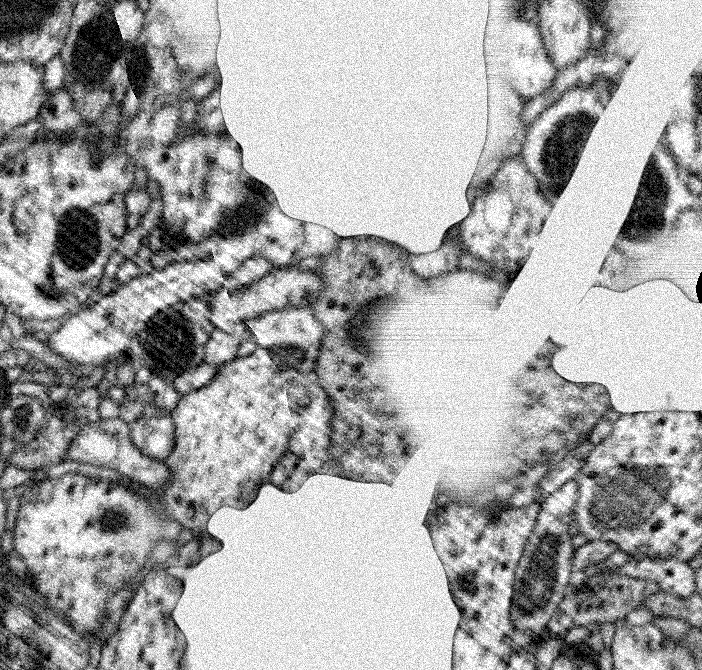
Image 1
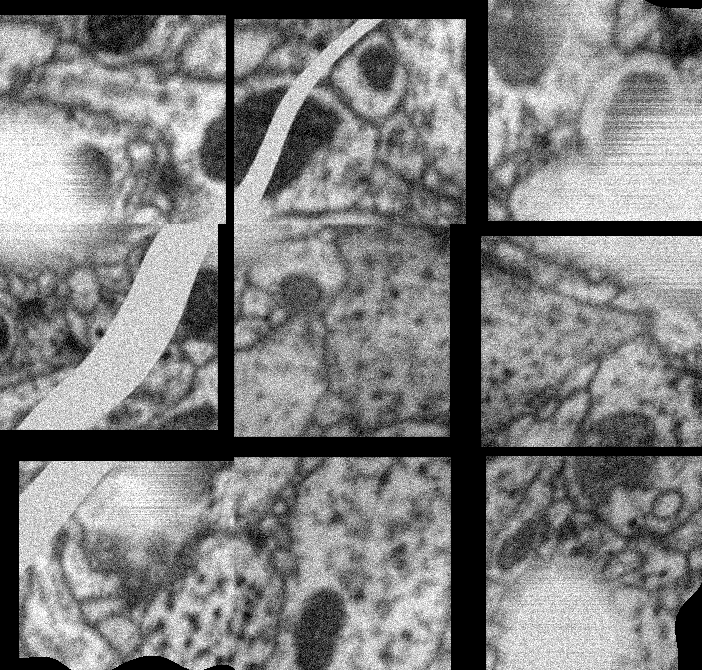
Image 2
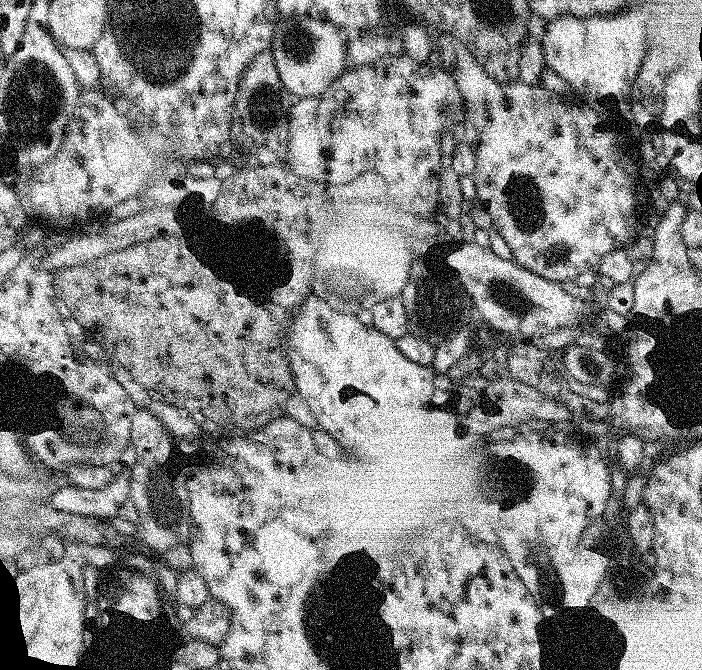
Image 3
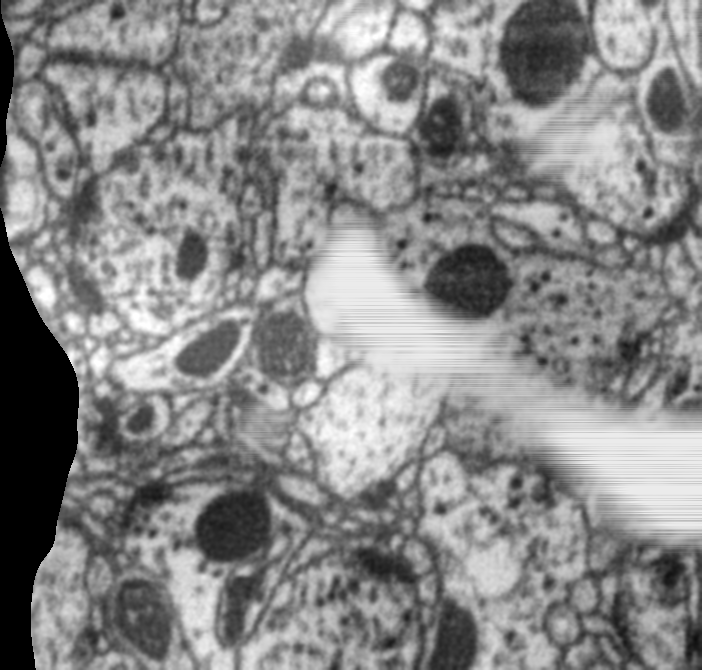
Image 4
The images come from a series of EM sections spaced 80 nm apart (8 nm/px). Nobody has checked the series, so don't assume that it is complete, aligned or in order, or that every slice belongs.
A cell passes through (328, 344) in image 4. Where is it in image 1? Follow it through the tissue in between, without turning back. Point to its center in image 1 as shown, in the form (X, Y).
(220, 348)

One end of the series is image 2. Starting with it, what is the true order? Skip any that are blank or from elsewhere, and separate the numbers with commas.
2, 1, 3, 4

